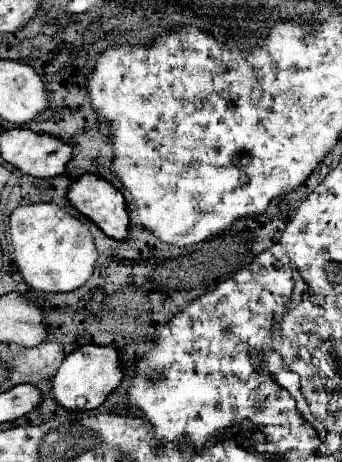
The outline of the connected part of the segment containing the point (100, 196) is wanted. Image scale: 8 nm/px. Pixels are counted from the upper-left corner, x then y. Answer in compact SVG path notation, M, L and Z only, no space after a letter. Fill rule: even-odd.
M82 175L72 183L68 199L108 237L116 241L126 239L130 229L126 201L122 191L118 191L110 181L106 181L100 175Z

